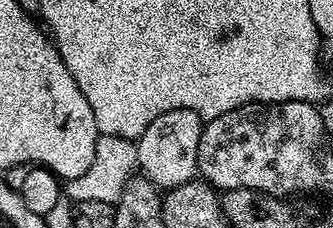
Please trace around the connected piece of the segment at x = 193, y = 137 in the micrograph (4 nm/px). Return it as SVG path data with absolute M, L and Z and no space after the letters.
M180 109L167 111L167 115L159 115L159 119L155 119L155 123L151 123L151 127L147 127L147 131L143 131L141 136L136 138L140 172L162 191L194 180L198 176L197 160L202 128L203 118L195 115L195 111Z

